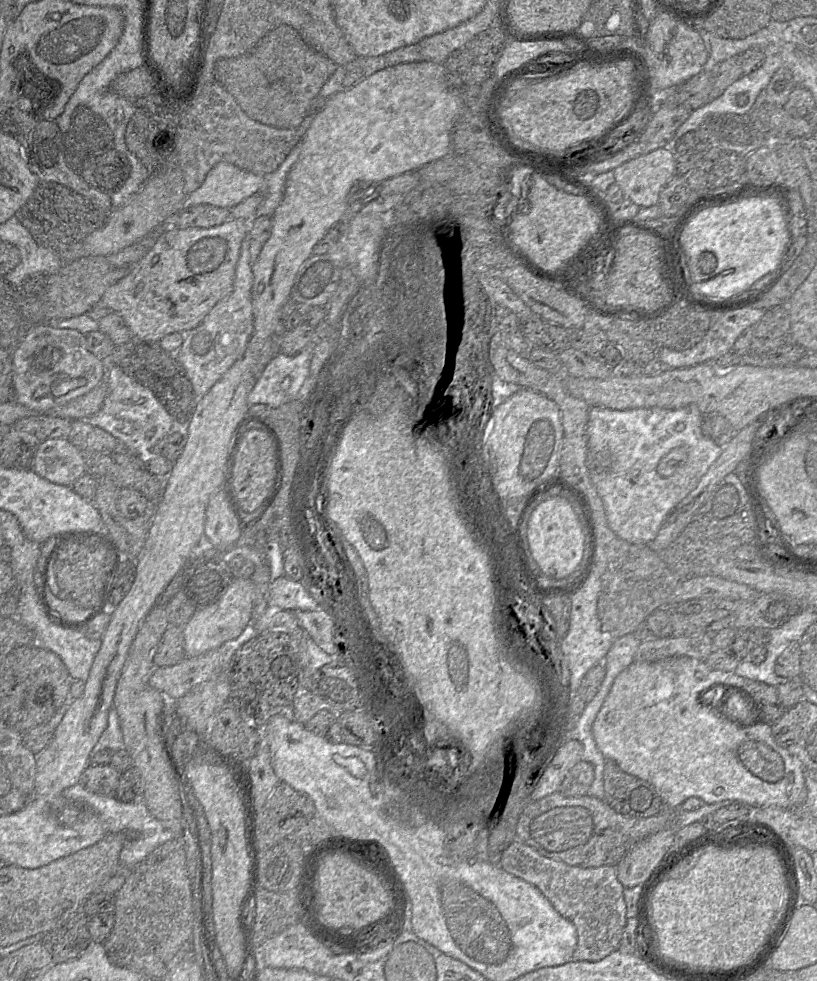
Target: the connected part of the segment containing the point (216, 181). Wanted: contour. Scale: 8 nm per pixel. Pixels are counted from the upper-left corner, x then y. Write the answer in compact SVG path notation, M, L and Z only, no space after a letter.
M219 162L207 173L202 185L186 195L185 207L212 205L231 209L263 190L264 181L263 175L242 170L228 162Z

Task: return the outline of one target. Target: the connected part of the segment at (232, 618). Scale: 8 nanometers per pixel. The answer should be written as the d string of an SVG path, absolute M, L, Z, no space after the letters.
M234 578L226 592L213 604L197 608L194 615L183 626L186 657L195 657L211 651L227 641L235 640L244 628L253 622L255 586L252 580Z

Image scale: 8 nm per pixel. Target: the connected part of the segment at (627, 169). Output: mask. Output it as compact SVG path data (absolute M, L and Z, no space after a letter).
M669 147L658 148L613 171L625 199L639 207L650 207L658 204L661 191L676 175L675 153Z

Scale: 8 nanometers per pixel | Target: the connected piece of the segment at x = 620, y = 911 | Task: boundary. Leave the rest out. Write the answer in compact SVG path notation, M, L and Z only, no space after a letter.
M519 840L503 852L499 865L506 872L538 888L556 911L575 925L577 945L572 961L598 961L619 949L627 923L627 908L624 886L618 880L616 866L571 866L543 856Z

